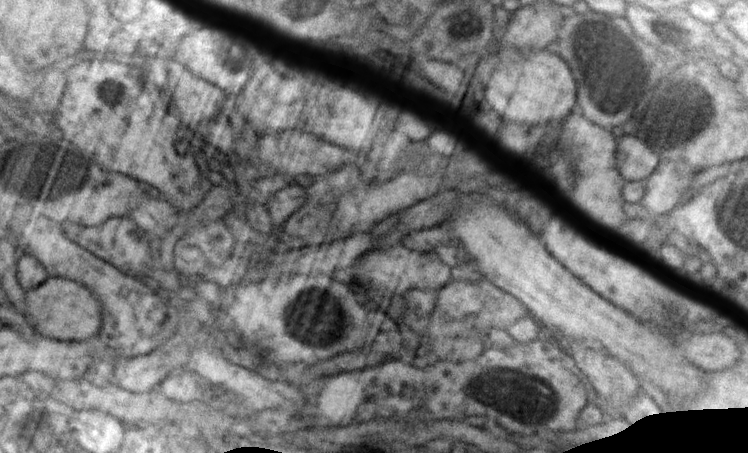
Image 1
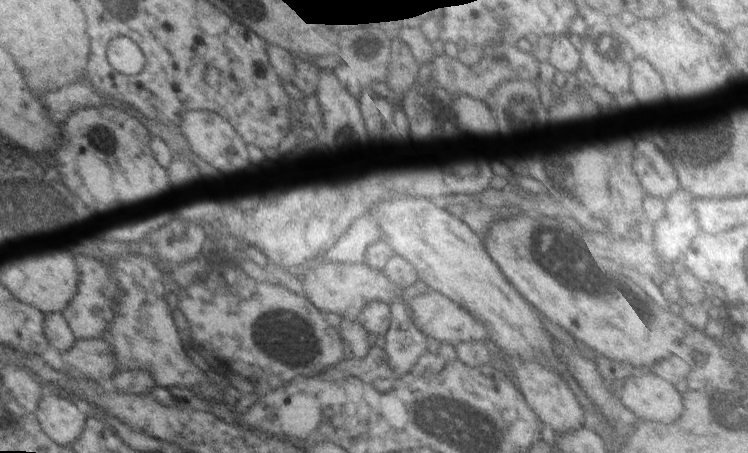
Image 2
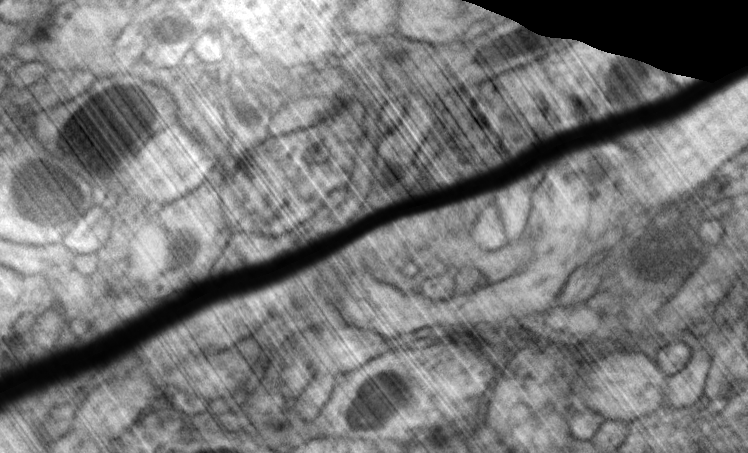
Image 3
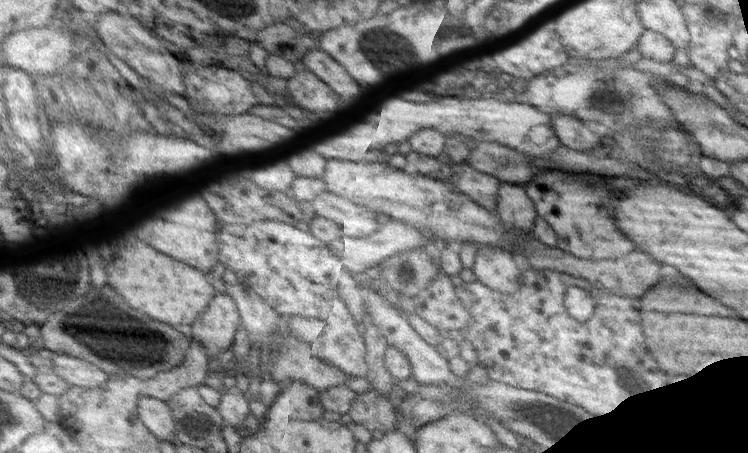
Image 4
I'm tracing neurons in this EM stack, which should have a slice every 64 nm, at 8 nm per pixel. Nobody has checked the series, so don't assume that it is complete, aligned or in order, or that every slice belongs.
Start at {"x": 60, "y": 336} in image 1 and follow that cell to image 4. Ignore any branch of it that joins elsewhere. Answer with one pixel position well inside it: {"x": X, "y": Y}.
{"x": 599, "y": 23}

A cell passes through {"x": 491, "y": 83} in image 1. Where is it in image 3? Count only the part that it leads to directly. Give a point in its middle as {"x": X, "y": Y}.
{"x": 173, "y": 164}

